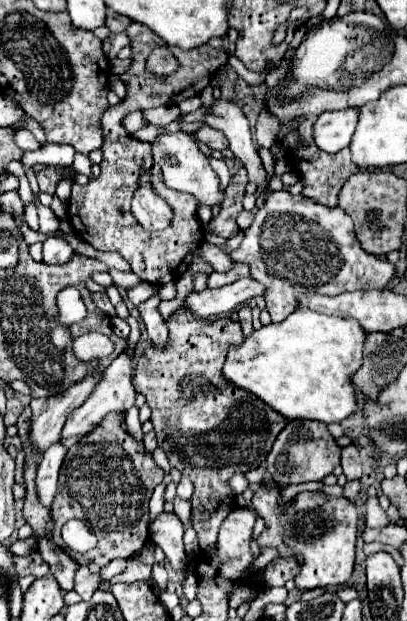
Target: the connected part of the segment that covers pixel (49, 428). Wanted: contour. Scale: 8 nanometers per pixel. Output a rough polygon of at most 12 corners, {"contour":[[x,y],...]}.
{"contour":[[104,370],[66,392],[34,398],[30,436],[44,452],[68,414],[92,394]]}

